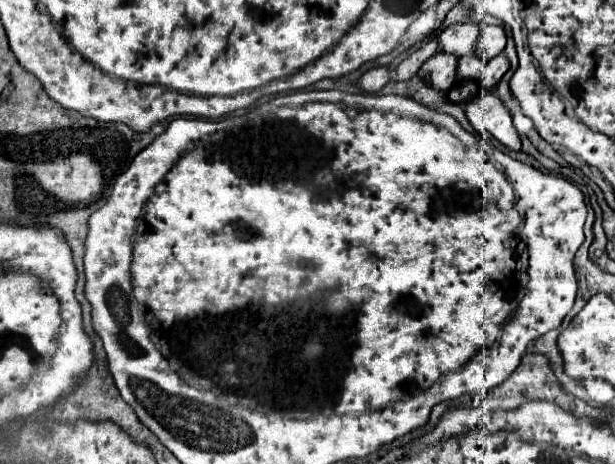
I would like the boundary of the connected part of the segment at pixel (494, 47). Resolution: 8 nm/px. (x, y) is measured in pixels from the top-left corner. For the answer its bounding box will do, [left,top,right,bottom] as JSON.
[475,25,505,61]

